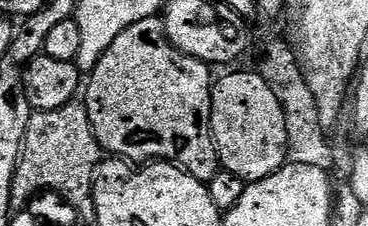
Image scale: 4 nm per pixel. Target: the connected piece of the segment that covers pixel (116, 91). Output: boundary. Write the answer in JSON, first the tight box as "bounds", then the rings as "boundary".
{"bounds":[84,18,220,184],"boundary":[[[161,18],[145,19],[144,21],[136,21],[136,25],[128,25],[128,29],[124,29],[124,33],[120,33],[120,37],[116,37],[116,41],[112,41],[112,45],[108,45],[108,49],[100,57],[96,69],[89,72],[90,84],[87,87],[85,84],[84,87],[84,95],[86,91],[86,96],[84,96],[86,112],[92,121],[92,129],[99,147],[107,156],[133,161],[138,165],[145,164],[147,161],[172,163],[181,167],[192,177],[196,177],[200,182],[210,184],[212,177],[216,177],[216,173],[220,170],[218,150],[214,144],[214,134],[210,132],[210,93],[212,90],[210,71],[211,68],[207,64],[200,62],[199,59],[193,59],[184,53],[180,53],[167,41],[166,24]]]}

